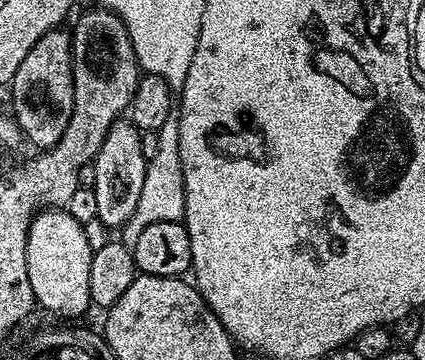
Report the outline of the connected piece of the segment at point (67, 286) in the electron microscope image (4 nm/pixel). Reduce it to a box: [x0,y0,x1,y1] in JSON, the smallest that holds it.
[25,210,92,316]

